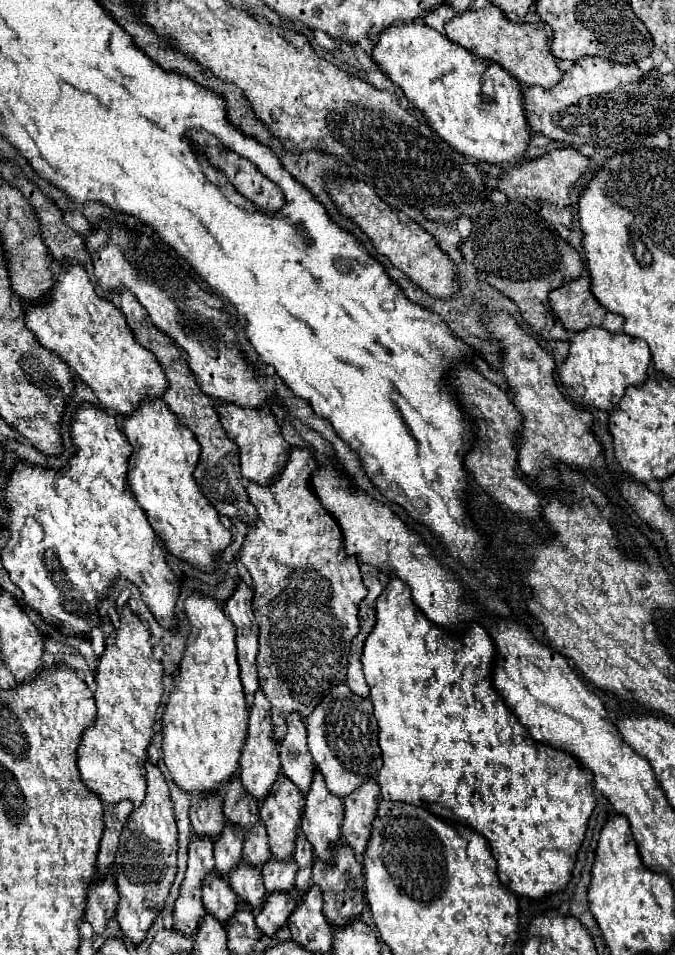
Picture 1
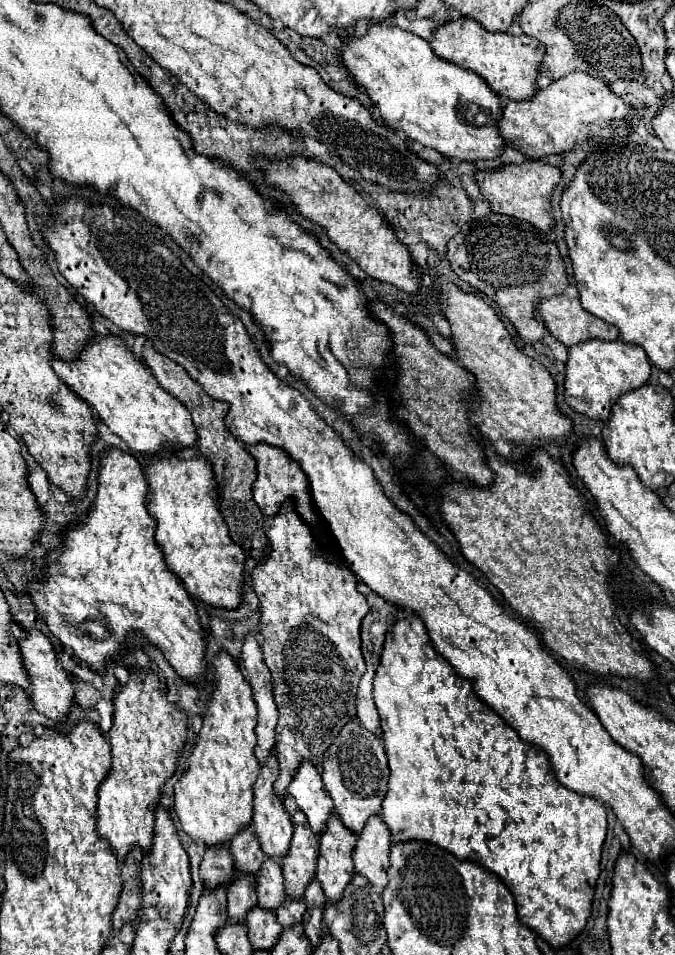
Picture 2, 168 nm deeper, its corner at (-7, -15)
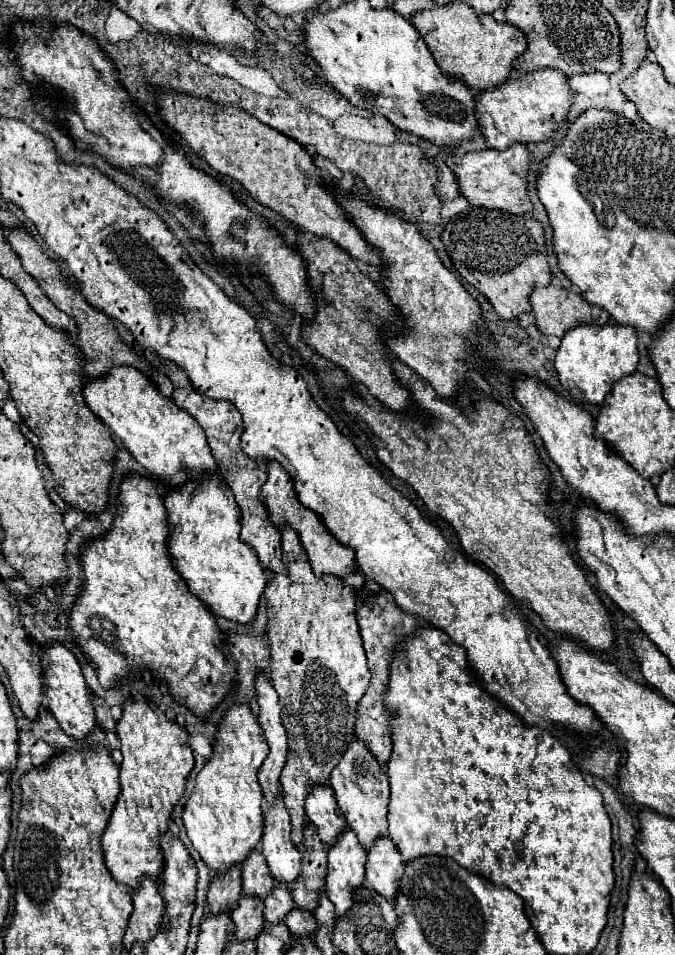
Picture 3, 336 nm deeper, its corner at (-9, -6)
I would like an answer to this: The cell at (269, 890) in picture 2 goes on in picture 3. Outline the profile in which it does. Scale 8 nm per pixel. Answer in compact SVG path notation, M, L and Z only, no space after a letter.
M276 882L276 886L264 898L264 918L266 922L280 922L294 906L296 904L290 896L288 886L282 886L282 882Z

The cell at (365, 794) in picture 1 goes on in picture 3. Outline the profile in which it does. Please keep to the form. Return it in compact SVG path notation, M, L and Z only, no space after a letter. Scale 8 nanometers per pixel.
M390 836L374 840L374 846L370 846L368 850L366 884L374 888L378 894L394 898L398 892L400 878L404 874L404 862L398 850L394 850L394 842L390 842L388 838Z

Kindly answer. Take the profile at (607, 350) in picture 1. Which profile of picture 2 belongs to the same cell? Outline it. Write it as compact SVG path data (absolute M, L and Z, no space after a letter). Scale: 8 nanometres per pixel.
M590 339L568 347L566 361L566 379L564 379L564 401L578 413L588 415L590 419L608 421L612 403L618 395L642 387L650 377L650 361L646 351L638 345L616 341Z

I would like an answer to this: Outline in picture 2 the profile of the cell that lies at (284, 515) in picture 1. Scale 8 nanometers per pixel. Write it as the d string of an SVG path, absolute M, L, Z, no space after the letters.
M286 501L278 515L268 517L264 531L270 539L270 555L252 571L252 583L260 599L260 647L272 675L270 683L280 713L276 727L276 757L280 763L280 775L274 783L274 793L284 801L288 797L288 785L300 763L308 761L314 767L322 767L324 753L336 741L340 729L354 719L356 689L366 671L360 651L360 623L370 607L366 597L356 591L356 577L352 571L344 571L334 559L332 549L318 541L314 529L308 527L308 523L304 523L294 511L294 503Z

